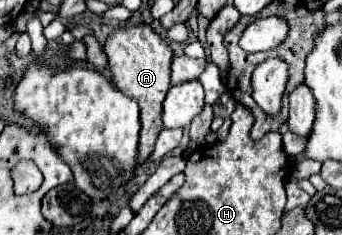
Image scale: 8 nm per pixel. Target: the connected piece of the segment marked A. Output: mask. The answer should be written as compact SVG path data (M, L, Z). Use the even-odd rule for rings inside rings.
M134 24L112 32L104 44L104 52L108 56L108 68L112 72L112 82L116 84L116 88L122 94L138 100L142 120L140 156L144 160L154 150L154 142L158 138L158 132L162 130L160 112L162 112L162 100L170 90L170 62L174 56L172 48L152 30L150 24Z

